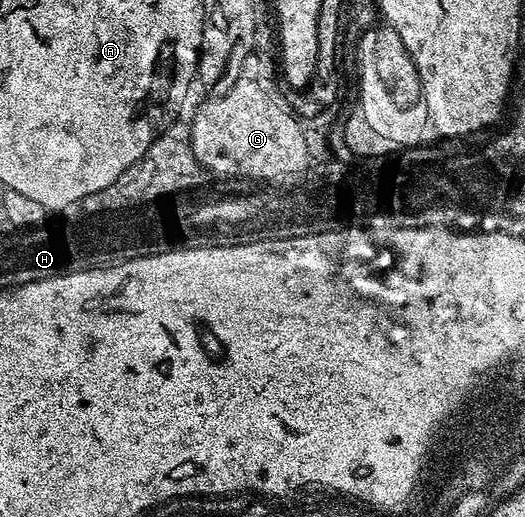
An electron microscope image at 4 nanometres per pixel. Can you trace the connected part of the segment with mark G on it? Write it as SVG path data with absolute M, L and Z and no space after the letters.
M253 54L245 58L245 66L241 66L241 74L233 86L220 96L212 95L195 112L195 117L189 120L191 125L191 145L193 154L197 158L218 168L220 172L251 173L251 176L275 176L280 172L291 172L303 167L305 145L303 144L303 130L300 117L295 115L289 106L284 89L277 79L276 69L260 54Z

